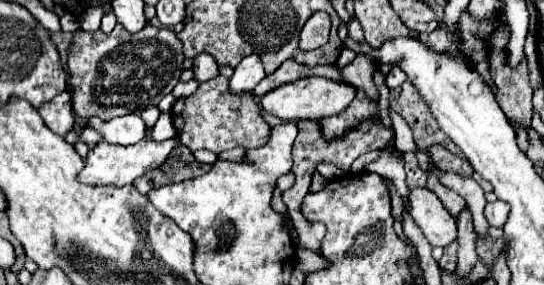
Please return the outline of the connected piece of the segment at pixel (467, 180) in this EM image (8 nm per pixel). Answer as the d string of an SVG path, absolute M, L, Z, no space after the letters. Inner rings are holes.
M416 151L416 157L418 157L420 167L422 167L426 173L434 173L442 185L446 185L448 189L456 191L460 197L466 199L468 209L470 209L472 219L474 219L476 231L478 231L478 233L486 233L490 225L488 225L488 221L484 219L484 213L482 213L482 211L484 211L484 205L486 205L482 187L480 187L472 177L462 177L462 175L458 175L458 173L454 173L454 171L440 171L440 169L432 167L424 151Z

